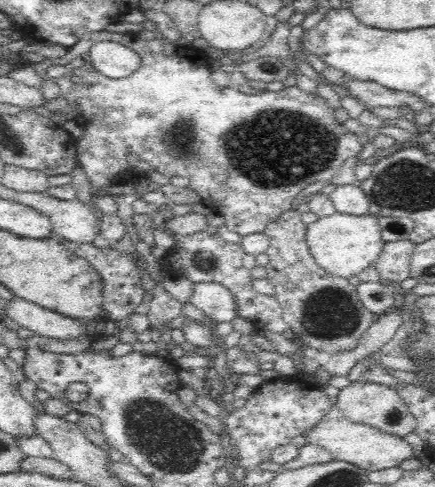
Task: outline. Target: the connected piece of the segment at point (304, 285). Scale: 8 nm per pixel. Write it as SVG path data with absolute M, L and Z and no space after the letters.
M290 210L285 211L285 214L267 225L264 233L269 237L270 245L266 250L269 258L266 265L266 278L271 285L274 285L273 296L280 304L282 318L287 327L295 333L297 342L302 342L313 347L313 349L319 349L319 351L325 351L331 355L353 351L361 341L360 336L365 335L365 332L377 321L377 317L372 317L358 300L357 278L351 280L335 278L317 265L306 245L307 226L302 219L302 213L297 210Z

